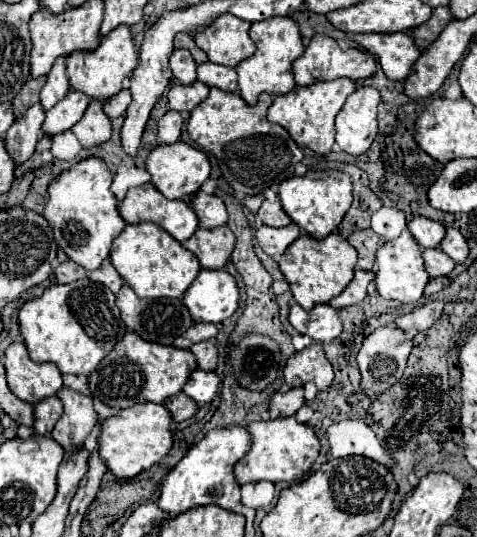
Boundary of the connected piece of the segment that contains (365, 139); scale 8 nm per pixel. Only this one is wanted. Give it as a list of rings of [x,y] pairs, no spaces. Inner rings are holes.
[[[373,86],[357,88],[337,114],[335,142],[343,152],[365,154],[377,136],[377,112],[381,96]]]

